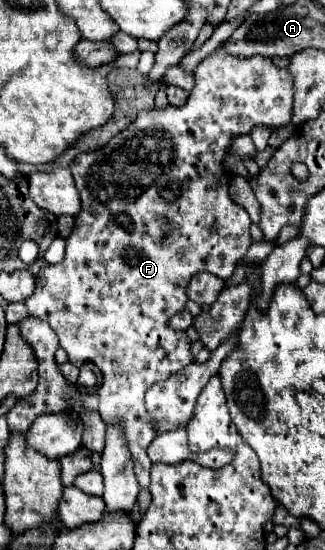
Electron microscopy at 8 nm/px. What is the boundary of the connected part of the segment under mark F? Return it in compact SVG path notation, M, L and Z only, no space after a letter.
M216 50L216 52L212 52L208 58L204 58L200 62L200 66L194 72L194 78L196 78L196 86L190 92L190 98L188 98L188 102L184 106L180 106L180 108L166 106L166 108L142 110L136 116L136 120L126 130L116 134L106 146L102 146L102 148L98 148L94 152L82 152L82 154L78 154L72 160L70 172L74 176L76 188L80 192L82 210L74 218L72 234L66 238L66 256L64 256L64 260L60 264L48 264L46 268L42 268L40 274L36 276L36 290L34 290L34 294L24 300L24 306L28 308L30 316L46 320L50 324L50 328L58 334L60 346L68 352L72 364L82 366L82 362L94 362L102 370L104 384L98 390L98 394L100 394L98 412L100 412L102 420L108 426L120 426L120 430L124 432L124 440L126 440L126 446L128 446L128 450L132 454L132 462L134 462L134 474L136 474L136 480L138 480L142 490L148 490L148 486L150 486L150 466L152 466L150 458L146 456L146 448L156 438L156 432L152 428L152 418L150 418L150 414L146 412L146 406L144 406L146 388L150 388L158 380L170 378L172 374L176 374L178 370L186 368L192 362L190 340L186 338L184 332L172 330L168 326L168 320L170 320L172 314L180 312L184 308L184 304L188 302L188 298L186 298L186 284L190 282L190 278L194 274L210 272L210 274L214 274L214 276L218 276L222 280L228 280L232 276L232 272L234 272L234 264L246 254L246 250L252 244L252 238L250 238L250 224L252 222L250 222L246 210L232 202L232 198L228 194L228 174L222 168L222 160L224 160L224 156L228 152L230 140L232 140L232 136L248 134L254 126L260 126L260 124L280 128L280 126L290 124L290 120L292 120L292 80L290 80L290 74L286 70L276 68L270 58L246 58L246 60L240 60L240 58L234 58L230 54L224 54L222 50Z

